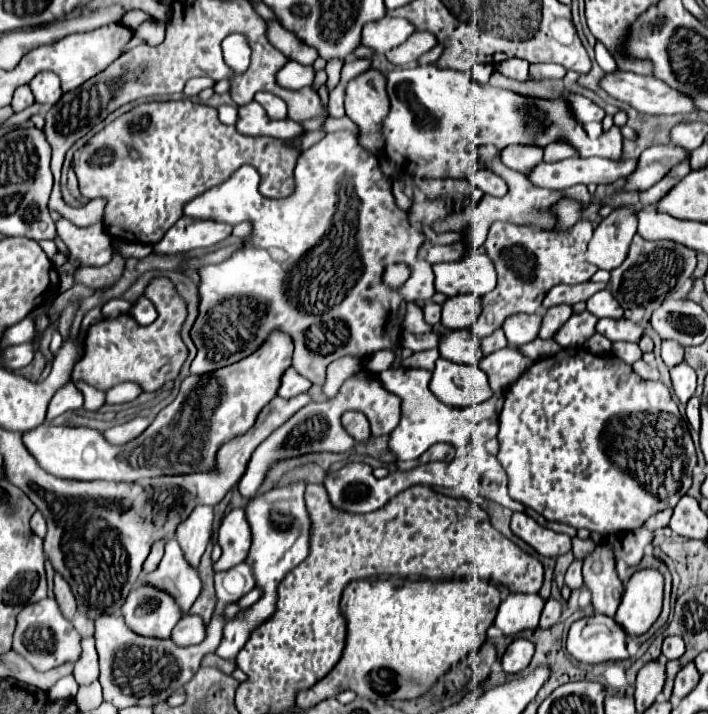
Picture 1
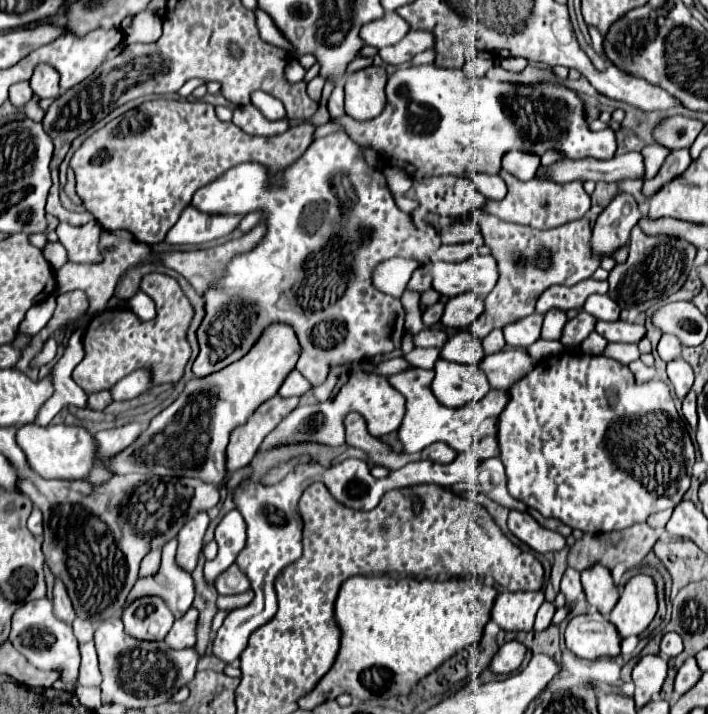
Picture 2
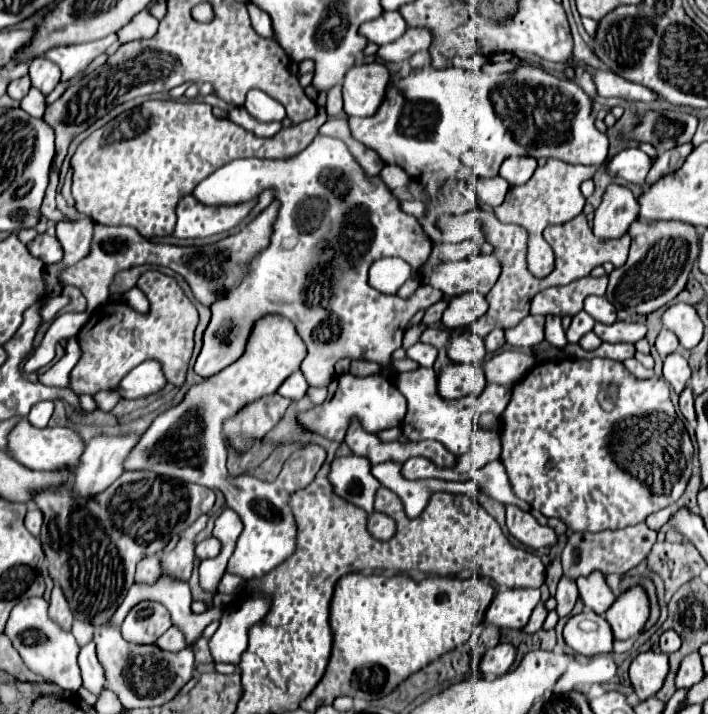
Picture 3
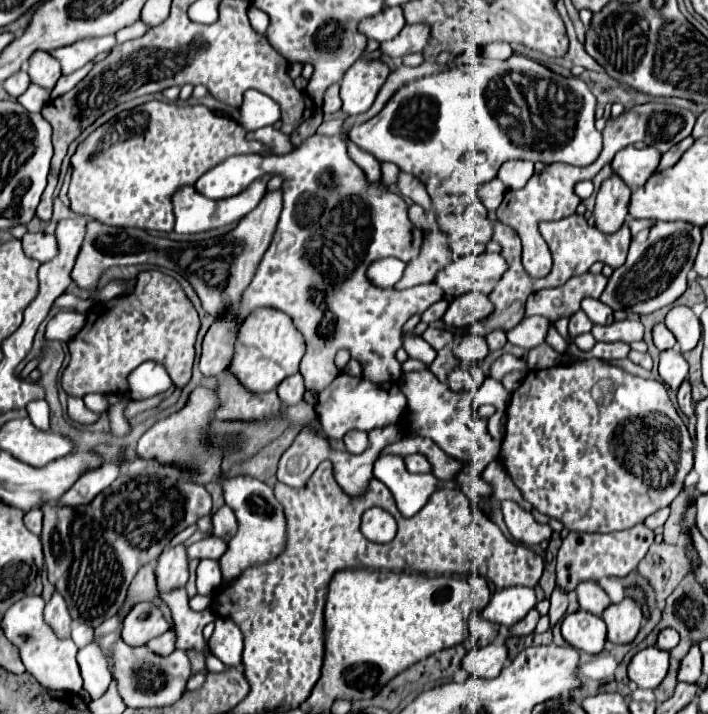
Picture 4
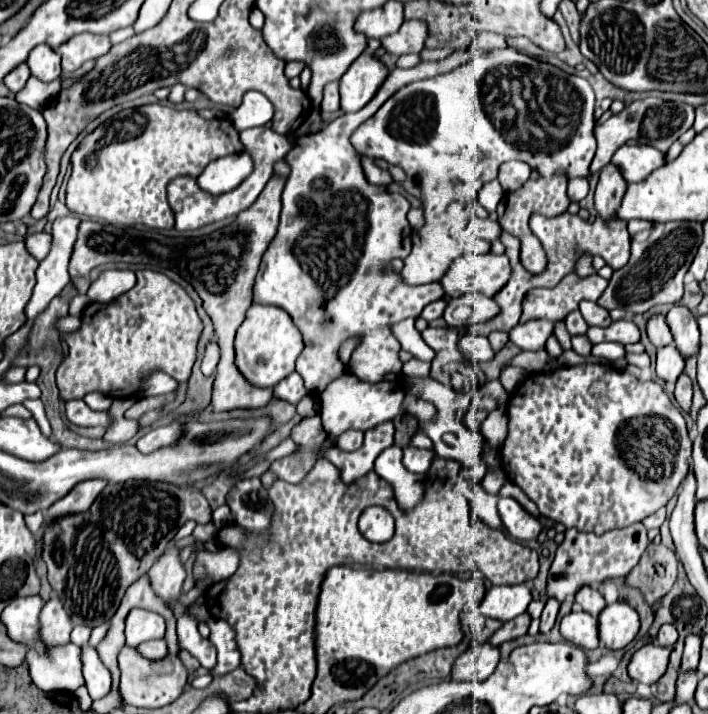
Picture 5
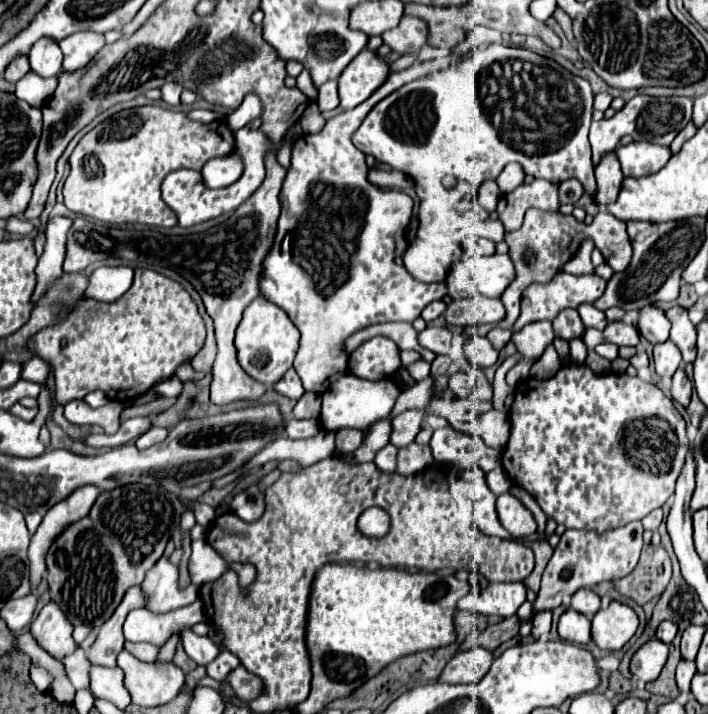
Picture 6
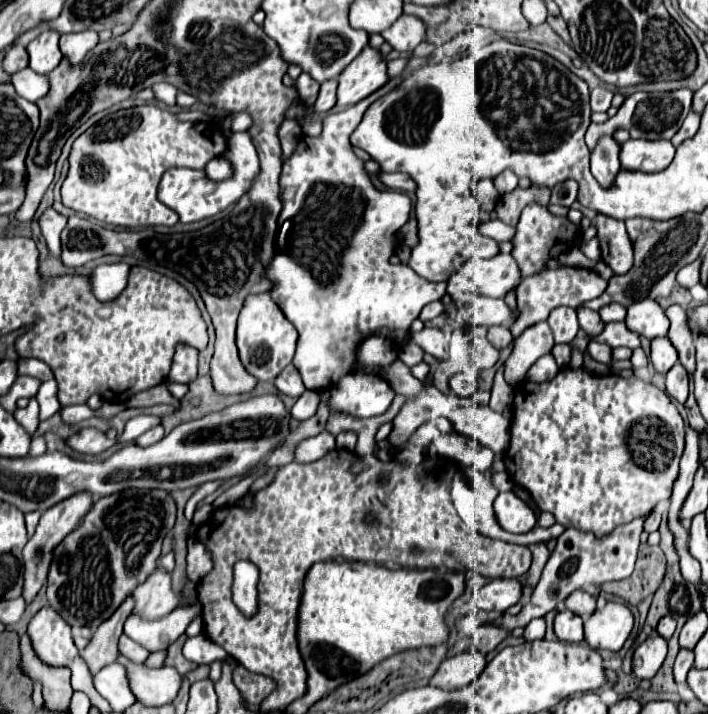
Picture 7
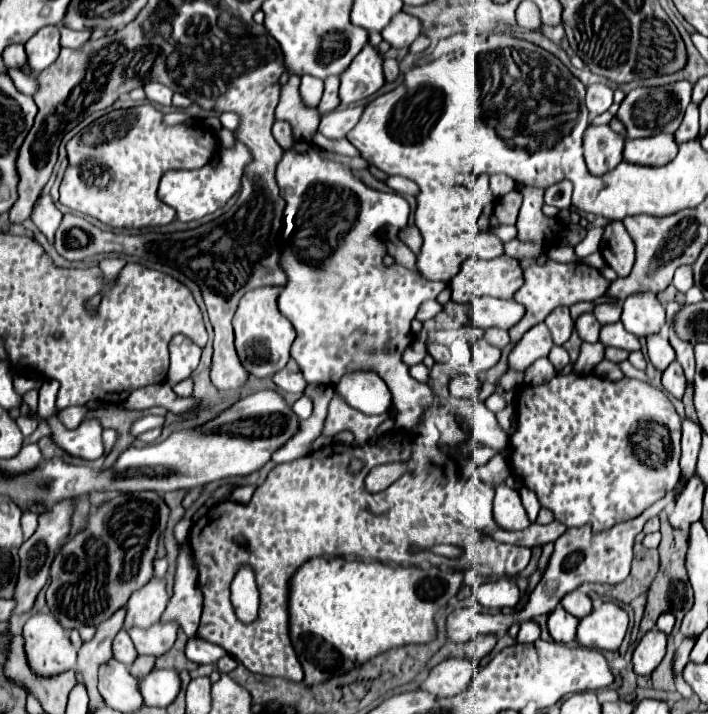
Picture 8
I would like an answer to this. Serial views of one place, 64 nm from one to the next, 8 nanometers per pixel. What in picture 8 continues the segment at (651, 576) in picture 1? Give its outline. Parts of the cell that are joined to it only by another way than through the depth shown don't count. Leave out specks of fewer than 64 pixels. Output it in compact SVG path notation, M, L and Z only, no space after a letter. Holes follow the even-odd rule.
M604 602L578 622L576 642L596 650L618 650L628 630L628 614L614 602Z

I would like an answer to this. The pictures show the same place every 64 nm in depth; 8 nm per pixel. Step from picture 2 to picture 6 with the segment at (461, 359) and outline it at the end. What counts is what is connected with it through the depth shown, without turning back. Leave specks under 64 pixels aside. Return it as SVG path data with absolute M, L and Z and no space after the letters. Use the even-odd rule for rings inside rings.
M472 336L466 342L466 356L480 370L484 366L494 366L496 360L498 360L498 352L490 344L490 340L484 338L484 336Z

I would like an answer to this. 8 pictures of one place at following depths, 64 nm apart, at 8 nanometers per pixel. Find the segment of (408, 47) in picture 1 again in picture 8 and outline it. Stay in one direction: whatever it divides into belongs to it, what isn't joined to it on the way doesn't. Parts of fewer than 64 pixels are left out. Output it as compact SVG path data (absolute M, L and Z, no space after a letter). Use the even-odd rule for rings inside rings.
M406 12L396 14L392 22L382 30L382 38L392 48L408 48L418 34L422 34L420 20L416 20L416 16L410 16Z

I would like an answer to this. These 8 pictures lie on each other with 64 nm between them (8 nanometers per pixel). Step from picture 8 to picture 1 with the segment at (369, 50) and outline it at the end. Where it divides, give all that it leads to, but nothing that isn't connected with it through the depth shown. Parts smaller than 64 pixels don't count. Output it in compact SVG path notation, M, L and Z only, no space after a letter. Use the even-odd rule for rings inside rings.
M370 68L352 78L346 86L346 116L360 128L360 144L378 154L384 148L380 138L380 124L388 114L386 78L382 72Z

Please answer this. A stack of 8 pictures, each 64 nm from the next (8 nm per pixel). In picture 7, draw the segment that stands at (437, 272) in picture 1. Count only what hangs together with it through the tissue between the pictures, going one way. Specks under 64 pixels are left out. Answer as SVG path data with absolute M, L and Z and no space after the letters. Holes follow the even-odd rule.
M498 254L490 260L482 258L470 258L466 260L456 274L450 276L448 280L448 294L452 296L455 303L469 303L469 298L475 297L476 294L482 296L492 296L492 298L504 298L508 292L512 292L518 284L522 282L520 270L516 260L512 260L512 254Z

